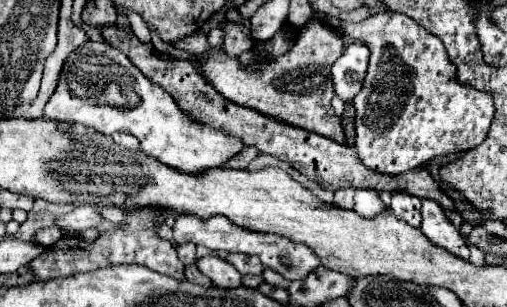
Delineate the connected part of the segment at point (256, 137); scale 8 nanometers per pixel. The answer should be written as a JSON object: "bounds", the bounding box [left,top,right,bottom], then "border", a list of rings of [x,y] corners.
{"bounds":[101,25,449,207],"border":[[[115,25],[101,29],[101,33],[103,33],[105,41],[111,43],[113,47],[117,47],[119,51],[123,51],[131,59],[131,63],[149,81],[153,81],[159,87],[163,87],[175,99],[175,103],[193,121],[199,121],[201,125],[209,125],[213,129],[219,129],[225,135],[241,139],[243,145],[253,145],[261,153],[273,155],[273,157],[289,163],[293,169],[297,169],[299,173],[303,173],[311,181],[319,183],[323,189],[337,191],[337,189],[347,189],[349,187],[349,189],[373,189],[373,191],[391,191],[391,193],[393,191],[403,191],[403,193],[415,195],[419,199],[439,201],[443,207],[445,207],[445,199],[449,199],[435,185],[437,181],[431,177],[431,173],[425,167],[419,167],[415,171],[407,171],[403,175],[379,175],[377,171],[371,171],[369,167],[365,167],[361,163],[361,159],[357,157],[355,147],[341,145],[341,143],[337,143],[333,139],[327,139],[327,137],[323,137],[319,133],[311,133],[311,131],[305,131],[301,127],[291,127],[291,125],[287,125],[283,121],[277,121],[273,117],[267,117],[267,115],[263,115],[263,113],[259,113],[255,109],[231,103],[229,99],[225,99],[223,95],[219,95],[219,91],[215,91],[213,87],[209,87],[209,83],[205,83],[199,77],[199,71],[195,69],[195,63],[191,59],[183,59],[183,57],[187,57],[183,51],[177,51],[177,49],[173,51],[175,67],[169,67],[159,57],[155,57],[133,33],[117,29]]]}

